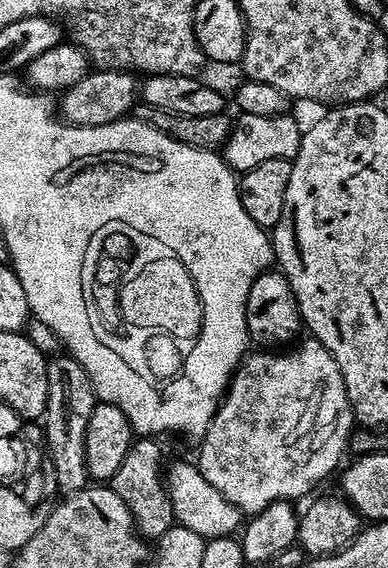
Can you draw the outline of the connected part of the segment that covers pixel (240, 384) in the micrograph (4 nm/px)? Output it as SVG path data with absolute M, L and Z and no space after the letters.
M307 338L304 344L298 344L286 350L252 351L235 369L219 409L201 438L203 445L197 457L201 474L244 514L265 510L274 500L298 501L298 496L313 491L335 467L340 467L339 459L349 448L353 413L339 363L317 339Z

